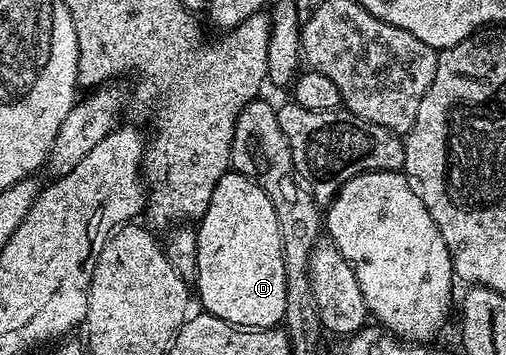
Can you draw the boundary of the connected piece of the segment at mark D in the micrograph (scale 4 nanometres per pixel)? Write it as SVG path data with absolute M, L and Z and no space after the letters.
M235 170L225 172L224 177L218 182L218 186L214 186L214 194L210 198L210 206L206 210L206 214L198 221L196 237L198 238L198 274L194 281L194 292L195 295L196 292L200 295L200 304L204 307L201 309L207 315L222 318L227 324L234 324L238 328L263 330L277 327L283 321L286 310L286 266L282 258L282 234L278 230L278 214L274 214L274 206L268 195L253 180L246 178L240 172Z

